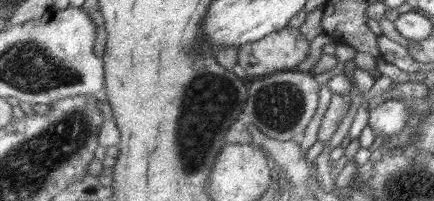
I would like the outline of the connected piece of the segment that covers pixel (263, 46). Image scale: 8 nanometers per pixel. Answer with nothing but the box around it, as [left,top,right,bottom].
[236,25,309,75]

